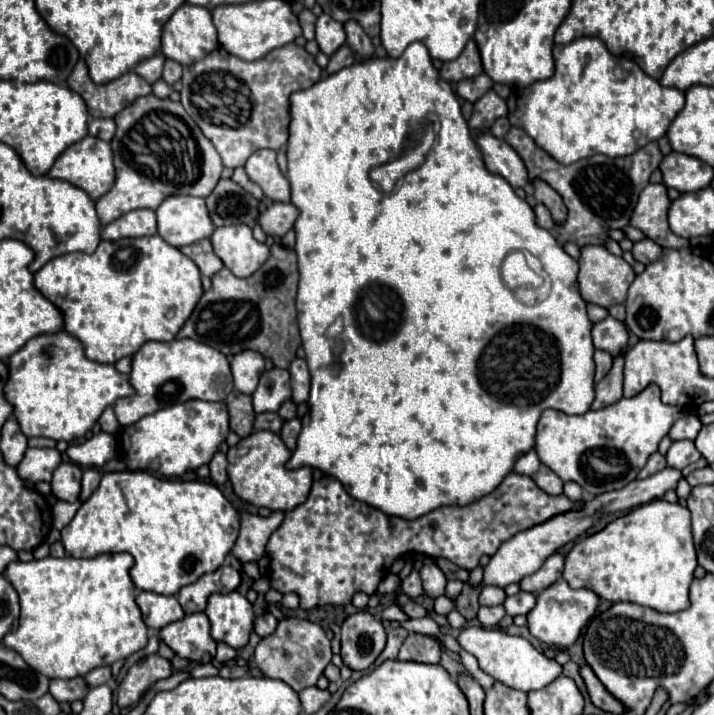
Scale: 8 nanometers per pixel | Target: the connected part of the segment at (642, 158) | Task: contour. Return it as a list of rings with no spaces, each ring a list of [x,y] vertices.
[[[511,127],[509,133],[505,135],[505,141],[525,161],[529,179],[537,177],[547,181],[563,197],[567,205],[567,219],[557,229],[559,231],[557,241],[559,243],[573,241],[579,247],[603,245],[609,229],[623,229],[629,225],[639,193],[645,189],[653,169],[657,169],[657,165],[663,159],[657,143],[653,141],[627,157],[611,159],[607,155],[593,155],[587,159],[579,159],[571,165],[561,165],[553,157],[549,157],[541,147],[537,147],[535,141],[519,127]]]

